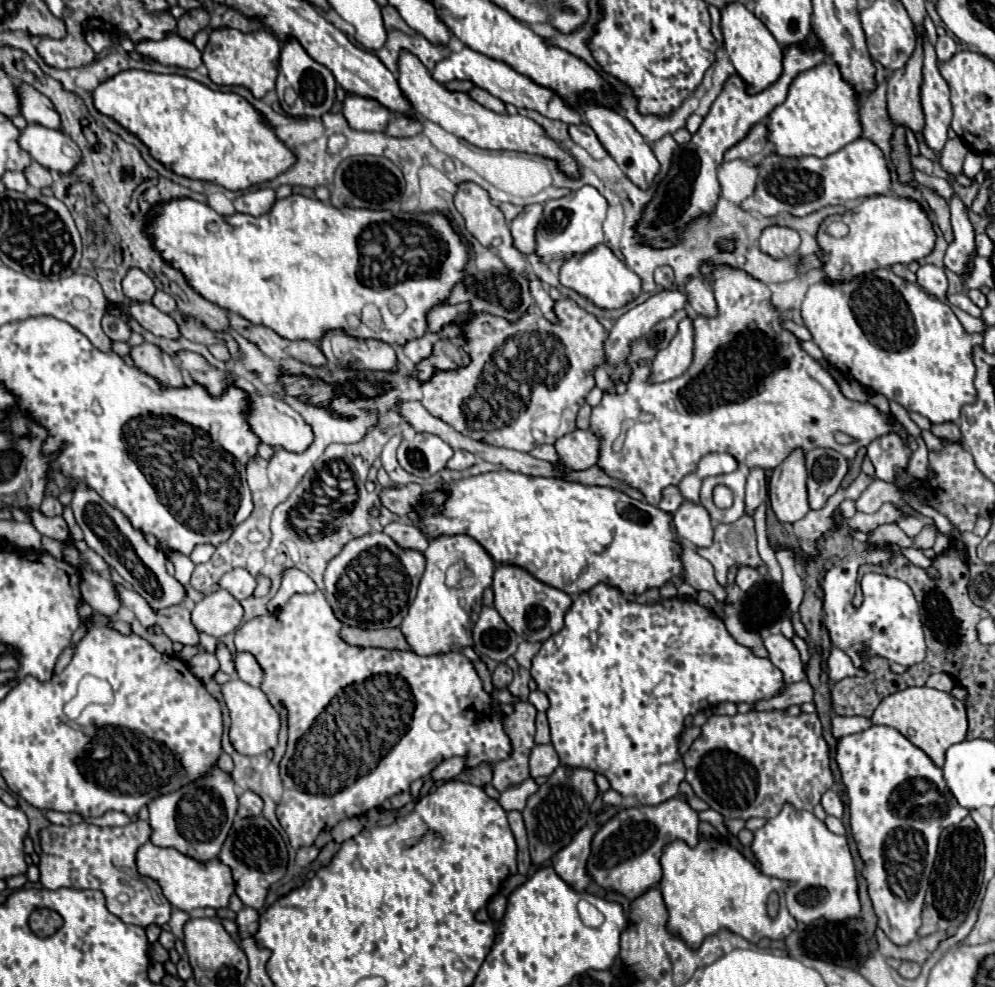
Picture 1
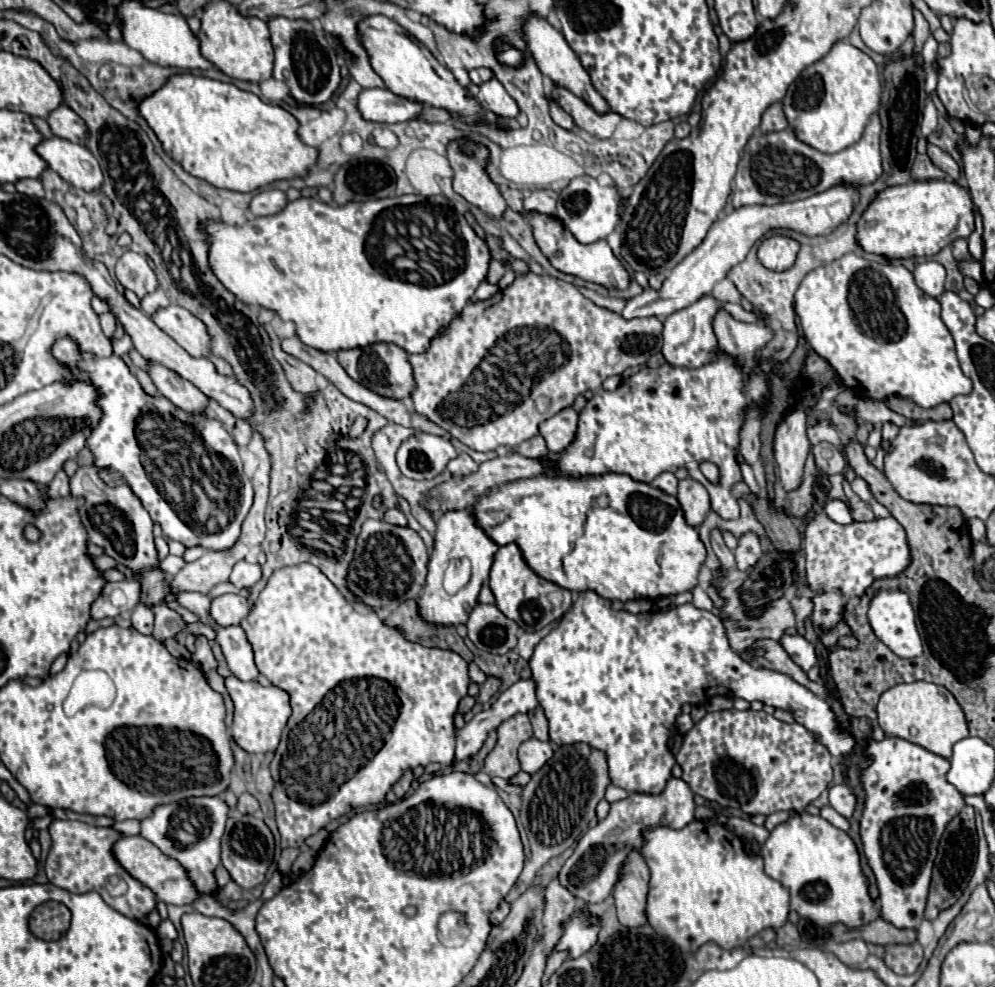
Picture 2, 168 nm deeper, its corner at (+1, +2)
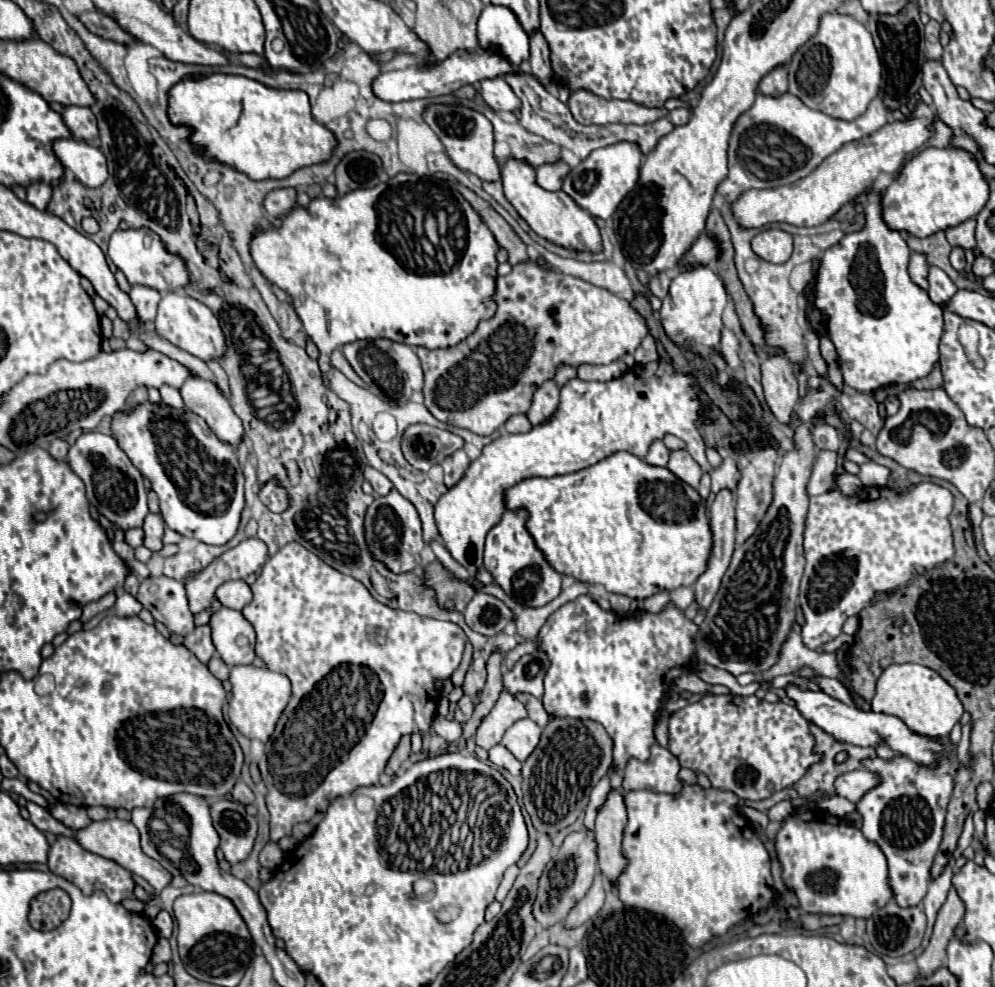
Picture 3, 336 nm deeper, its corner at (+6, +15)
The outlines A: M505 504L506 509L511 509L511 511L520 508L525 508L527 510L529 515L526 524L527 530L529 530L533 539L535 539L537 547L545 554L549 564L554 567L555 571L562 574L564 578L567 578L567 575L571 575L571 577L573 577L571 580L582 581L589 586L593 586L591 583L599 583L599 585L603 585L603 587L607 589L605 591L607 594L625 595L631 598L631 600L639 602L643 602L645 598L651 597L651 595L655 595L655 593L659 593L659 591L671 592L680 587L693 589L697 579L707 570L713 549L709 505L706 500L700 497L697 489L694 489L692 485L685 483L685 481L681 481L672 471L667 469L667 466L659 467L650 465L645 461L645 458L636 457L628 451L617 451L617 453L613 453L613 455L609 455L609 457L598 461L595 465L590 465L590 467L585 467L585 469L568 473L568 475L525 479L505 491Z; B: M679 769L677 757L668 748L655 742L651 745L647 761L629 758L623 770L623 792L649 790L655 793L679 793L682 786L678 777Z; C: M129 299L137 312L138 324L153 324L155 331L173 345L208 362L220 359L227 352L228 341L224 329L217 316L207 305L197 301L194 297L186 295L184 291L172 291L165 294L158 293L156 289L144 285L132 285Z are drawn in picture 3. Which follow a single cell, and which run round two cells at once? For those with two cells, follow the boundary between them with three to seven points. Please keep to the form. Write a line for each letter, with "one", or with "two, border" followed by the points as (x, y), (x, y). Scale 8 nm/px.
A: one
B: one
C: two, border (162, 294), (157, 303), (153, 323)

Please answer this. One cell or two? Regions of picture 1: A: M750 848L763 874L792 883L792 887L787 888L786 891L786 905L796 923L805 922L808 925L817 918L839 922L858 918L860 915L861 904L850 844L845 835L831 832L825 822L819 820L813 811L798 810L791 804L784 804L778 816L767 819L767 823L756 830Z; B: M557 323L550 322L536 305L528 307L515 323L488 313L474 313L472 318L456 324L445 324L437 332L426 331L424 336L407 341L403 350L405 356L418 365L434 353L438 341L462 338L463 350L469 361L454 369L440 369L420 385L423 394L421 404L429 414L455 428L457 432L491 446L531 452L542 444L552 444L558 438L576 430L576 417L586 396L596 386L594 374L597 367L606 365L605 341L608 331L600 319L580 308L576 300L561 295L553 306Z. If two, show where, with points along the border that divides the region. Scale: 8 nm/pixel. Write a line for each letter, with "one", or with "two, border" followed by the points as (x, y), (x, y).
A: one
B: one

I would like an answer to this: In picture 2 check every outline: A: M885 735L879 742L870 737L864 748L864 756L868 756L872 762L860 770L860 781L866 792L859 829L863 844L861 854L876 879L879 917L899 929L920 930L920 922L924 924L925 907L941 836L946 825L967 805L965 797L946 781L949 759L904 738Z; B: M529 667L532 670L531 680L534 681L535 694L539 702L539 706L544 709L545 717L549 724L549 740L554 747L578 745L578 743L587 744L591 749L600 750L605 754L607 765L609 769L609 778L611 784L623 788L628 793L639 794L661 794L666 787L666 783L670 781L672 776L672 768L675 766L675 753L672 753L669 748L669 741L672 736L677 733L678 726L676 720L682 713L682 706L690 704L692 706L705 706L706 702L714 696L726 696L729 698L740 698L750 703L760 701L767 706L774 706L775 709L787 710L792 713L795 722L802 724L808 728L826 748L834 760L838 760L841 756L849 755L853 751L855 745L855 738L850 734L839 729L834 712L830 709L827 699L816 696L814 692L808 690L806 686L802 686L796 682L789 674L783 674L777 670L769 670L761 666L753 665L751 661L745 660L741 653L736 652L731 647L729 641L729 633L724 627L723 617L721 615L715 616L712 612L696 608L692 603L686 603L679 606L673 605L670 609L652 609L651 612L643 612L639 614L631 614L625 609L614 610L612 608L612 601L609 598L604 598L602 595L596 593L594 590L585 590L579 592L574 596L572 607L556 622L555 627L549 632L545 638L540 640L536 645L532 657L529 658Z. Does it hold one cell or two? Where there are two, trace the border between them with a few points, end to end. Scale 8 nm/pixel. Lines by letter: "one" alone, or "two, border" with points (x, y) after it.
A: one
B: one

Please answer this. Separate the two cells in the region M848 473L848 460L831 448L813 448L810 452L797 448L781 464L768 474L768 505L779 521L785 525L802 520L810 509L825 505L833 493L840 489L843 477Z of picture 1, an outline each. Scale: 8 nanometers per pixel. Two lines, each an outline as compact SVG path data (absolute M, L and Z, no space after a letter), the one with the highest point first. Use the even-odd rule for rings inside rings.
M797 448L768 474L768 505L785 525L802 520L810 510L806 453Z
M813 448L806 452L806 467L810 509L819 509L840 489L848 473L848 460L831 448Z

